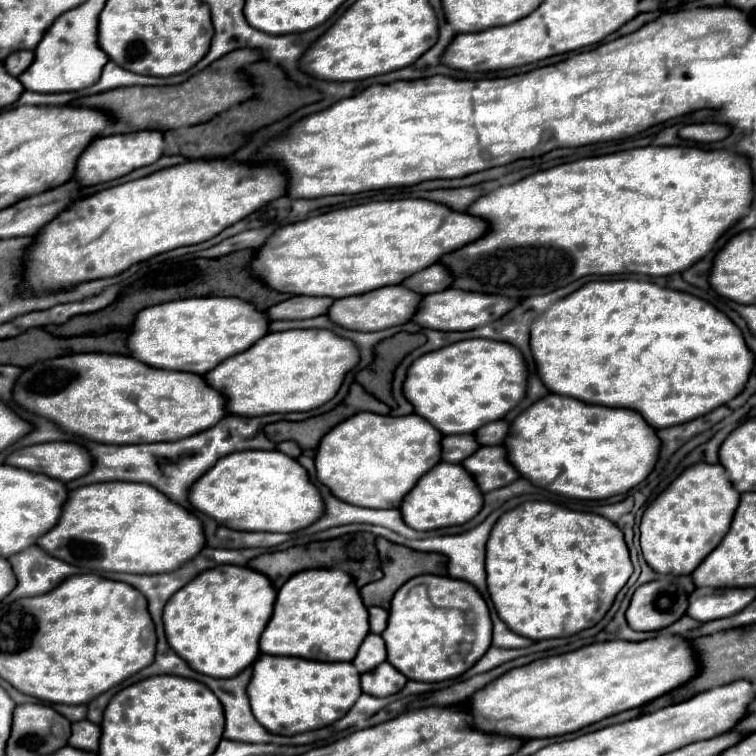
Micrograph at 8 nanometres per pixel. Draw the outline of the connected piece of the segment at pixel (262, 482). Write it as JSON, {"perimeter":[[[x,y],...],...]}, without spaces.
{"perimeter":[[[248,450],[220,458],[194,488],[190,502],[228,528],[272,528],[272,532],[296,532],[322,518],[322,498],[310,482],[304,466],[278,450]]]}

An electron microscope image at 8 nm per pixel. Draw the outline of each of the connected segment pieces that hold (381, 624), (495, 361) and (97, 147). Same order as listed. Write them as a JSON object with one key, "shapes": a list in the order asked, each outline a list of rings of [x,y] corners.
{"shapes":[[[[378,606],[370,608],[368,612],[370,612],[370,632],[382,634],[384,628],[386,628],[386,624],[388,624],[388,612],[382,610],[382,608],[378,608]]],[[[478,338],[478,340],[454,342],[450,346],[444,346],[442,350],[420,356],[408,368],[404,394],[408,402],[414,406],[414,412],[426,418],[446,436],[446,434],[472,434],[486,422],[504,418],[526,396],[526,386],[528,386],[528,368],[522,352],[506,342]]],[[[140,130],[140,132],[130,132],[130,134],[114,134],[114,136],[102,136],[96,138],[78,158],[76,170],[72,174],[72,182],[78,186],[92,186],[92,184],[102,184],[116,180],[120,176],[130,174],[136,168],[154,164],[164,150],[164,140],[162,132],[156,130]]]]}

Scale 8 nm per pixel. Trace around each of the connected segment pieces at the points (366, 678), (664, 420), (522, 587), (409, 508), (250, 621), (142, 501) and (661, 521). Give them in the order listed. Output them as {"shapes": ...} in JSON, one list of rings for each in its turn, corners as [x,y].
{"shapes":[[[[382,662],[372,672],[362,674],[362,692],[384,698],[400,692],[406,682],[408,682],[406,676],[400,674],[390,662]]],[[[640,280],[588,282],[558,300],[532,324],[530,348],[550,392],[588,404],[632,408],[656,430],[690,422],[728,404],[744,390],[754,368],[754,352],[746,346],[742,330],[724,312],[688,292]]],[[[524,502],[502,514],[486,544],[488,592],[500,620],[530,640],[562,638],[598,624],[632,574],[622,532],[604,516],[562,508],[552,502]]],[[[440,462],[434,466],[434,470],[426,472],[420,482],[406,494],[400,512],[404,516],[404,522],[416,530],[428,532],[428,530],[438,530],[446,526],[456,526],[472,520],[484,506],[484,494],[474,486],[474,480],[470,474],[466,474],[466,468],[460,464],[450,464],[450,462]]],[[[232,564],[204,570],[180,588],[164,608],[168,644],[196,672],[232,678],[256,660],[258,638],[270,620],[274,600],[276,592],[260,572]]],[[[100,482],[76,488],[68,494],[62,516],[54,530],[38,538],[38,546],[54,558],[60,558],[78,568],[98,572],[128,572],[128,574],[168,574],[190,562],[206,546],[202,522],[186,508],[170,502],[166,494],[140,482]]],[[[694,464],[686,468],[644,512],[640,522],[640,548],[646,564],[658,574],[688,576],[726,536],[740,494],[720,464]]]]}

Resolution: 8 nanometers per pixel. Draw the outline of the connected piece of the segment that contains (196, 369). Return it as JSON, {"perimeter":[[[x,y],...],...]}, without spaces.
{"perimeter":[[[184,298],[174,302],[156,304],[150,308],[144,308],[138,312],[134,322],[134,332],[128,338],[128,348],[132,350],[132,356],[140,362],[152,366],[152,368],[164,368],[164,370],[184,370],[192,374],[208,374],[214,370],[220,362],[224,362],[230,356],[236,356],[250,346],[254,346],[260,338],[268,334],[270,318],[266,318],[264,312],[256,310],[254,304],[240,300],[240,298]]]}

